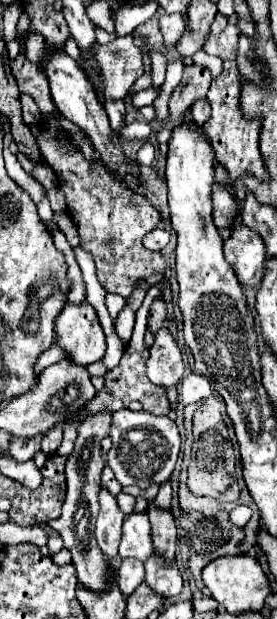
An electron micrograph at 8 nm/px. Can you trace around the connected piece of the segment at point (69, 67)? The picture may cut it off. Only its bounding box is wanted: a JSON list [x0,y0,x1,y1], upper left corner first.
[23,32,139,180]

